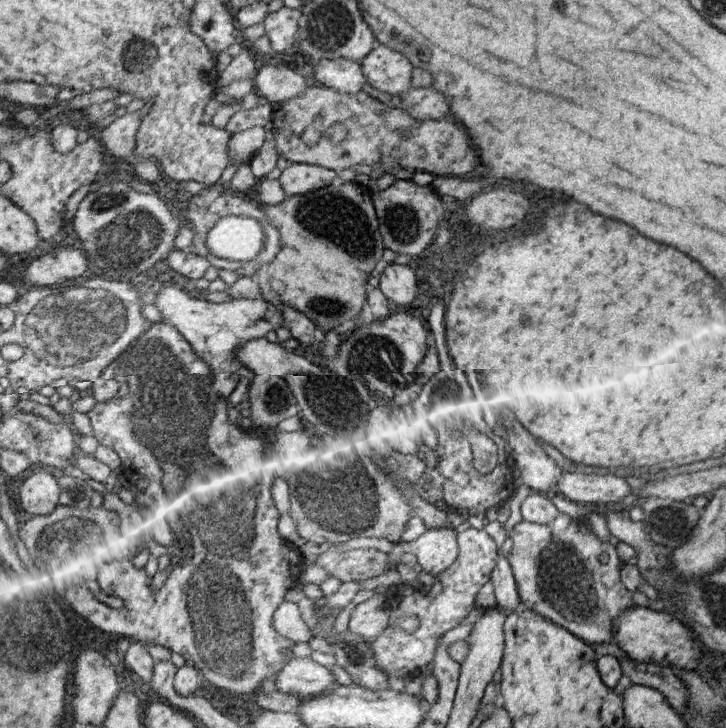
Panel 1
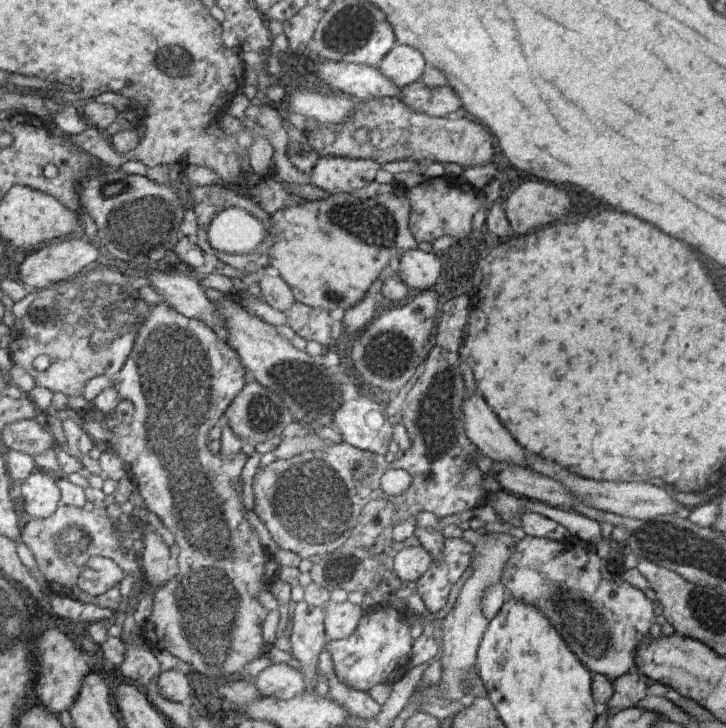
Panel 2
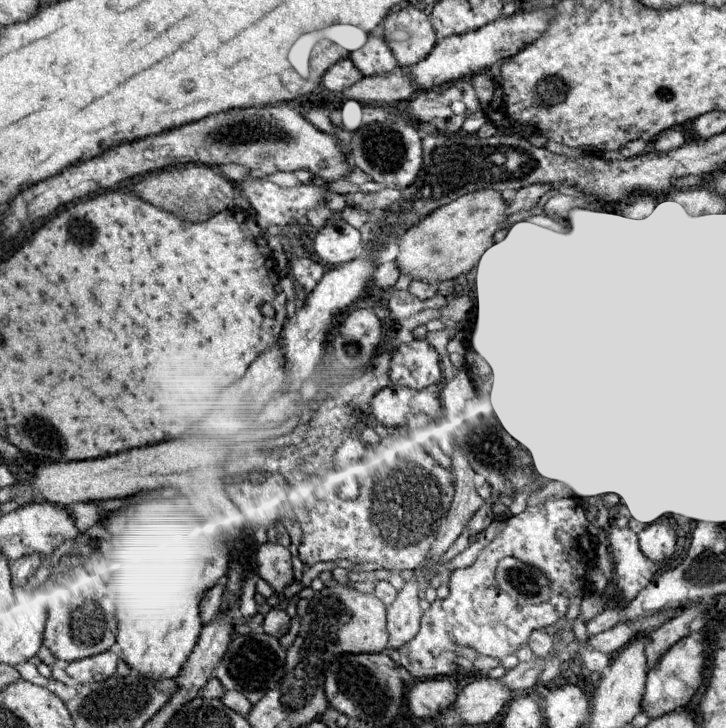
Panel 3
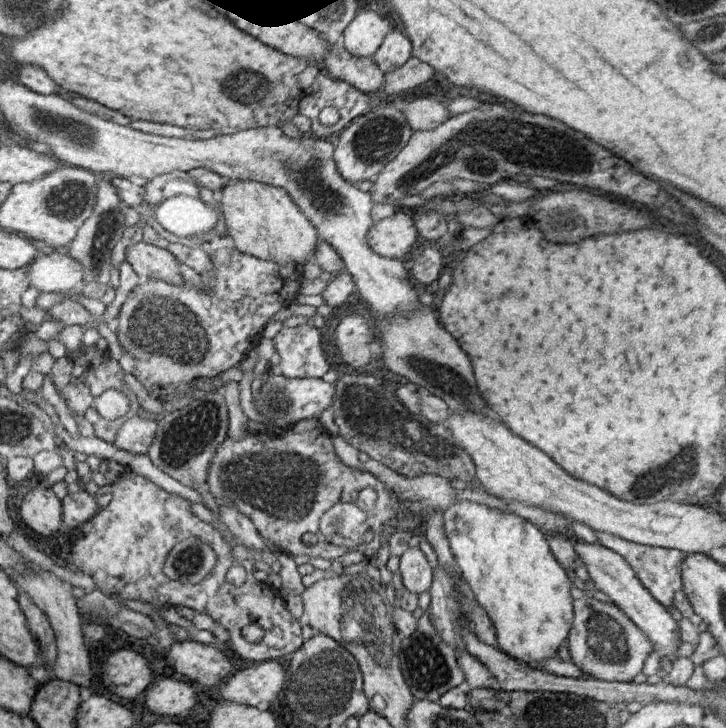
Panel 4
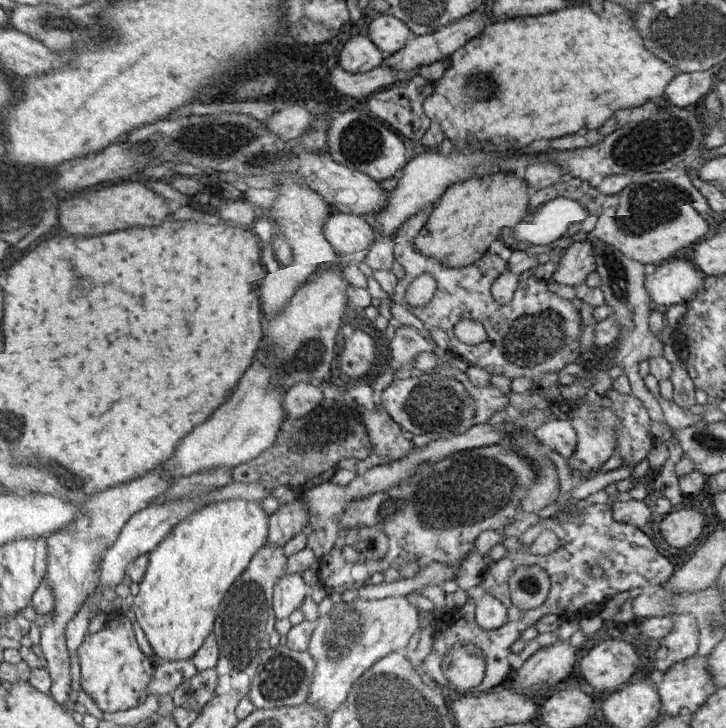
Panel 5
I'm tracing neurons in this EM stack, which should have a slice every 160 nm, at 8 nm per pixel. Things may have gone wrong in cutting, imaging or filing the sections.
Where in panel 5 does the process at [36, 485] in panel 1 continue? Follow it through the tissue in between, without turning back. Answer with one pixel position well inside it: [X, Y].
[680, 528]

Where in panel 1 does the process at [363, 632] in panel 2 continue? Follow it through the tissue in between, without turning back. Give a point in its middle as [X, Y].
[401, 652]

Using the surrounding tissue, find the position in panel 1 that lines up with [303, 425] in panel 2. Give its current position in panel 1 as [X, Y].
[313, 417]

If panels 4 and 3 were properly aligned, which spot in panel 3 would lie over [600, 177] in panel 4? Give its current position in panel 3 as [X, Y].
[159, 148]

